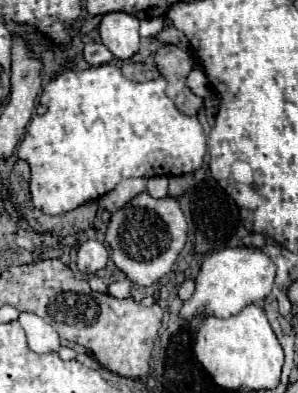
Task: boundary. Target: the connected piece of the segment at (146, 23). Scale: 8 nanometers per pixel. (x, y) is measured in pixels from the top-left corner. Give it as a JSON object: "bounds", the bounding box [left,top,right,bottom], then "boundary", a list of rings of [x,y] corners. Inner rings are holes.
{"bounds":[140,17,164,37],"boundary":[[[154,17],[154,19],[144,19],[140,23],[140,37],[156,37],[160,31],[164,31],[164,17]]]}

